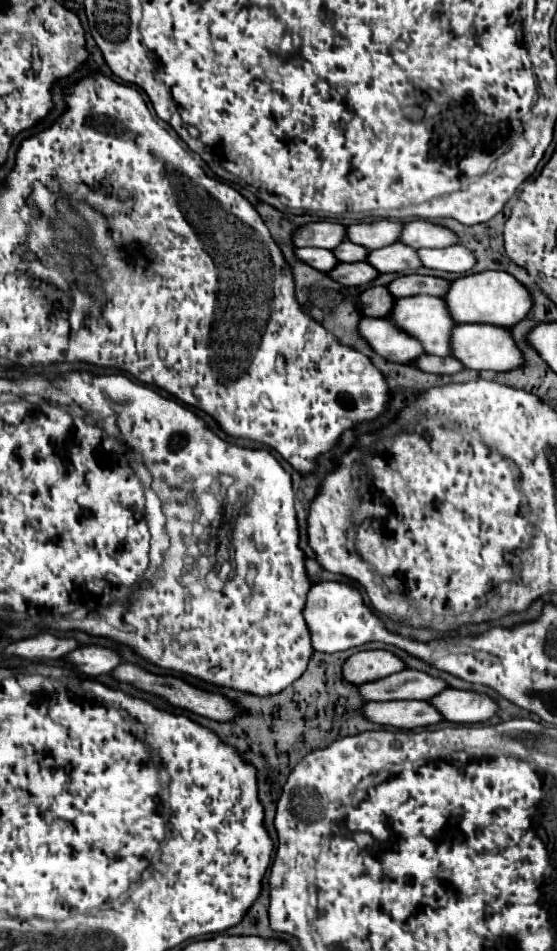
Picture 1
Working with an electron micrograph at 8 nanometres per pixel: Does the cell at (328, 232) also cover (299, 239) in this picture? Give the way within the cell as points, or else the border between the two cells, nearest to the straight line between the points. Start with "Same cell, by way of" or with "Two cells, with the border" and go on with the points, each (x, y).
Same cell, by way of (312, 227)

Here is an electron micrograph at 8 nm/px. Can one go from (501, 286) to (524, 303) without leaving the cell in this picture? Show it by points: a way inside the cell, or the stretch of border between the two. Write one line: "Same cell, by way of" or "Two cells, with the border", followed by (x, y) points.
Same cell, by way of (512, 295)

